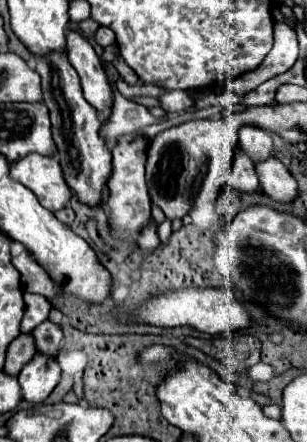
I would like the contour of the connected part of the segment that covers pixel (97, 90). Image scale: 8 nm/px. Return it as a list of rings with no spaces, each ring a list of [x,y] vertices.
[[[69,29],[69,33],[67,33],[67,55],[69,55],[71,65],[79,73],[85,99],[97,111],[101,111],[103,117],[107,117],[109,109],[113,105],[111,89],[109,89],[105,71],[101,67],[101,61],[97,57],[95,49],[91,47],[91,43],[85,39],[85,35],[81,31]]]

